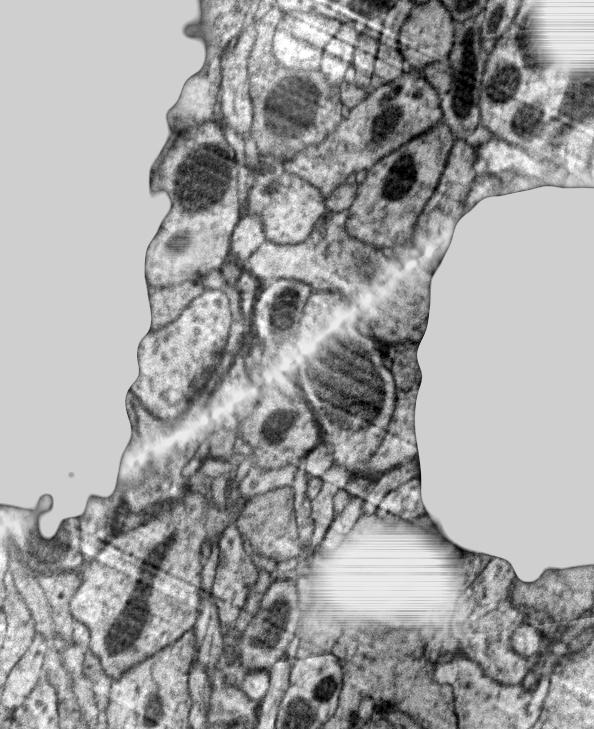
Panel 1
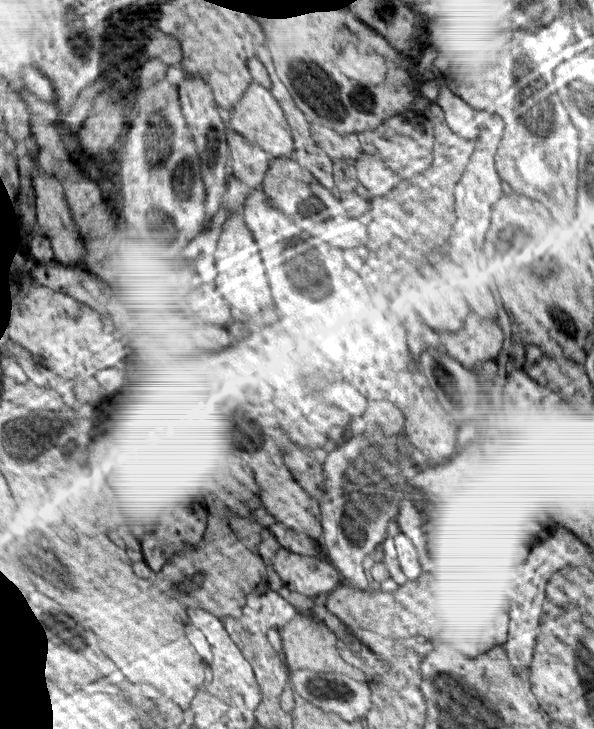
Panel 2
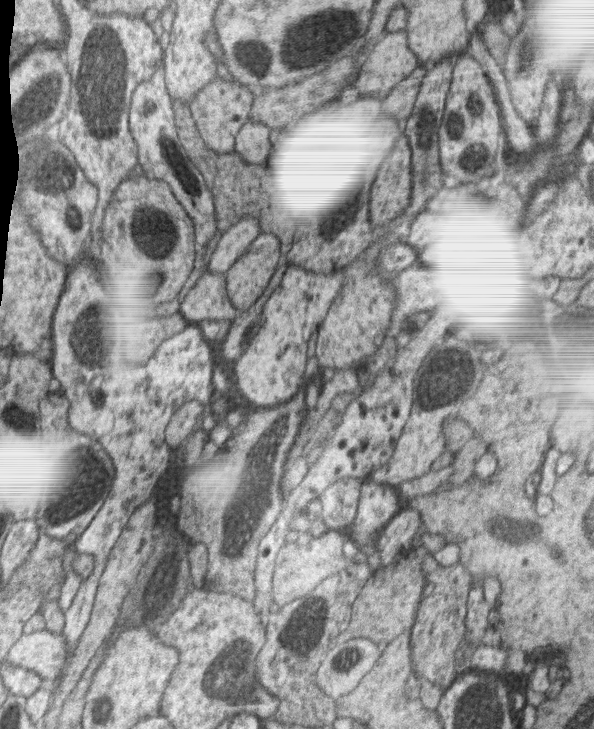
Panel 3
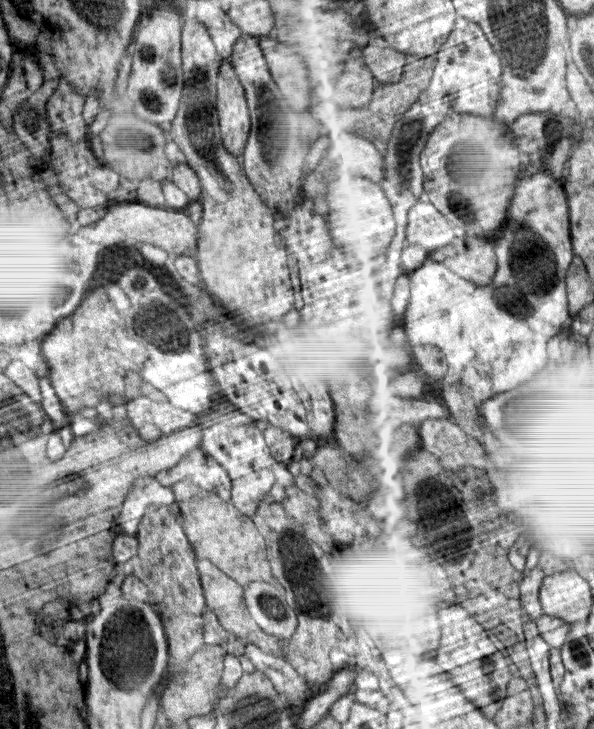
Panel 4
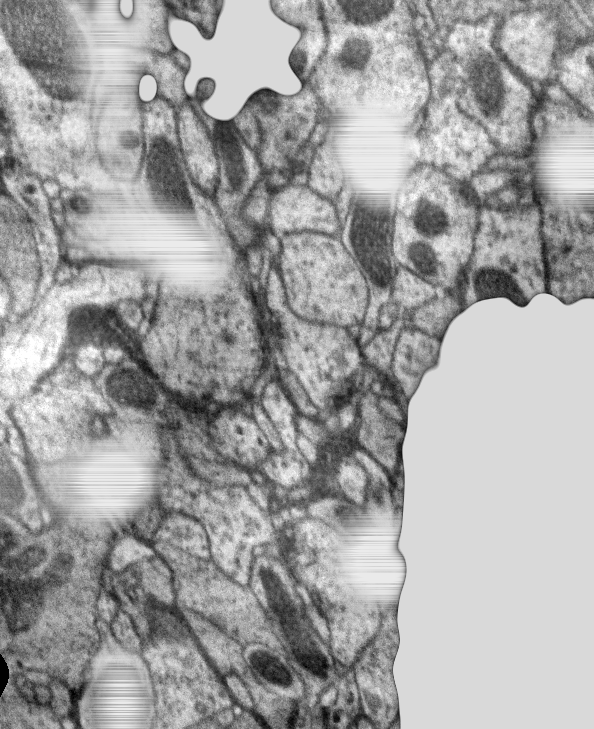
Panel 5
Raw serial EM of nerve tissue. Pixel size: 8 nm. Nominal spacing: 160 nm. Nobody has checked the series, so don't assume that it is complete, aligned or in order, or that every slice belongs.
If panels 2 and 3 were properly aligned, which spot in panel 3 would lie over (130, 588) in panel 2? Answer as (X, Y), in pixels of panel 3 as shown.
(552, 526)

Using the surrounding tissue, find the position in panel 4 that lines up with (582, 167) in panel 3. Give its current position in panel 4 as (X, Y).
(48, 101)

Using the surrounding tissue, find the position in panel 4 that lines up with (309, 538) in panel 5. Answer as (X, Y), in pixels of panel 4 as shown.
(325, 486)

